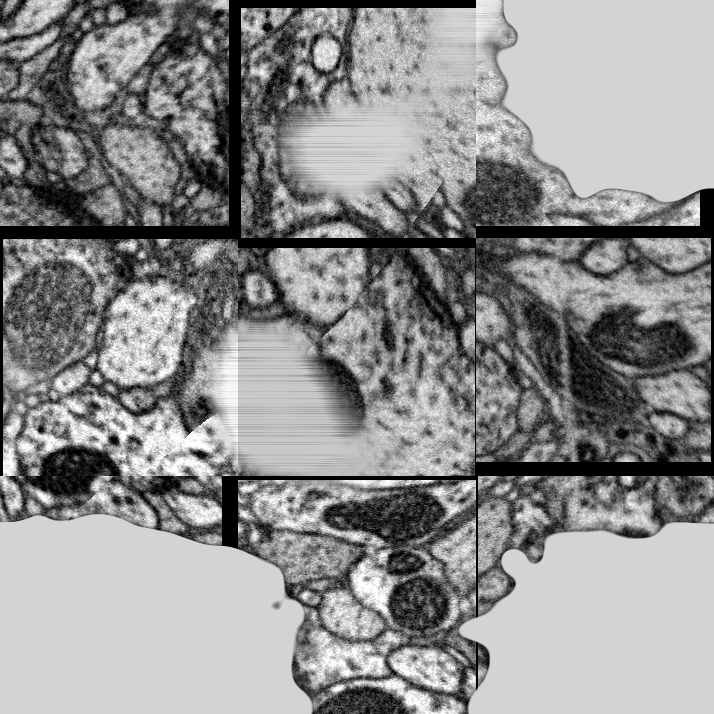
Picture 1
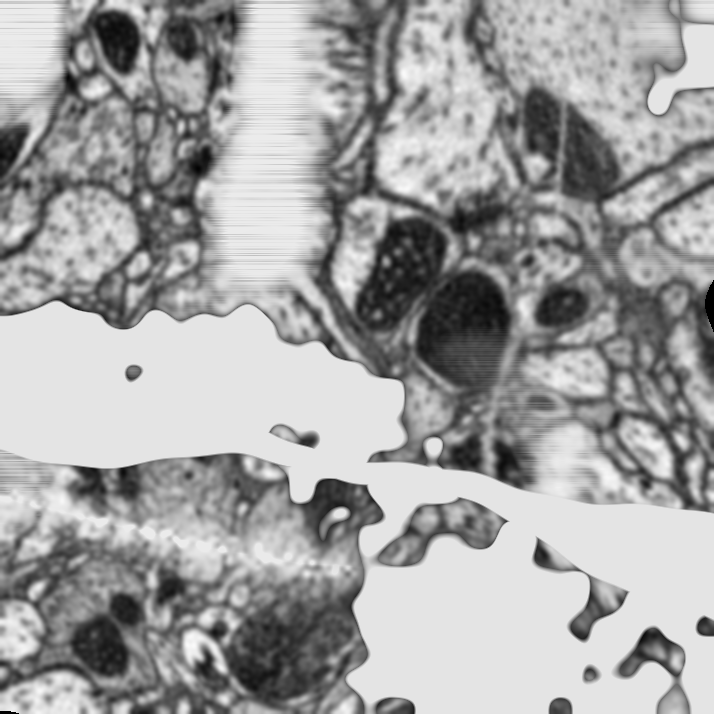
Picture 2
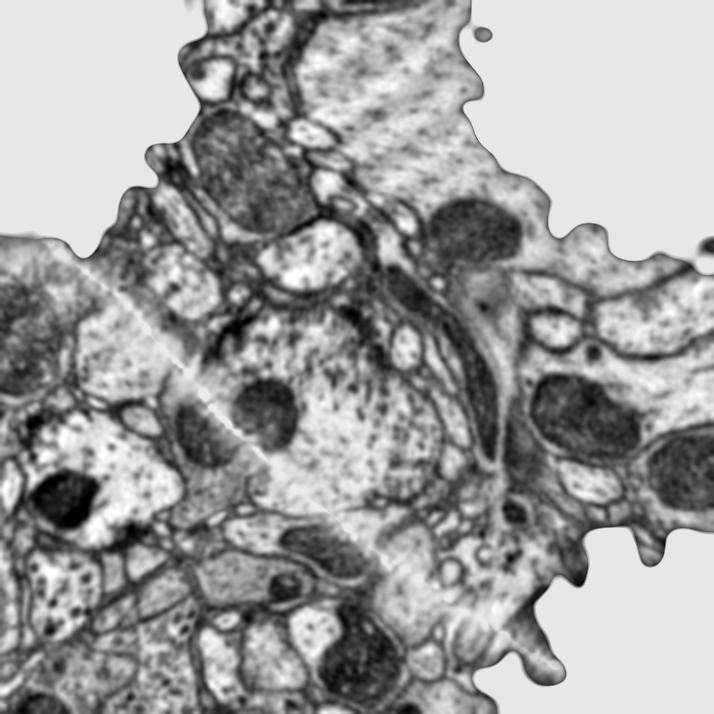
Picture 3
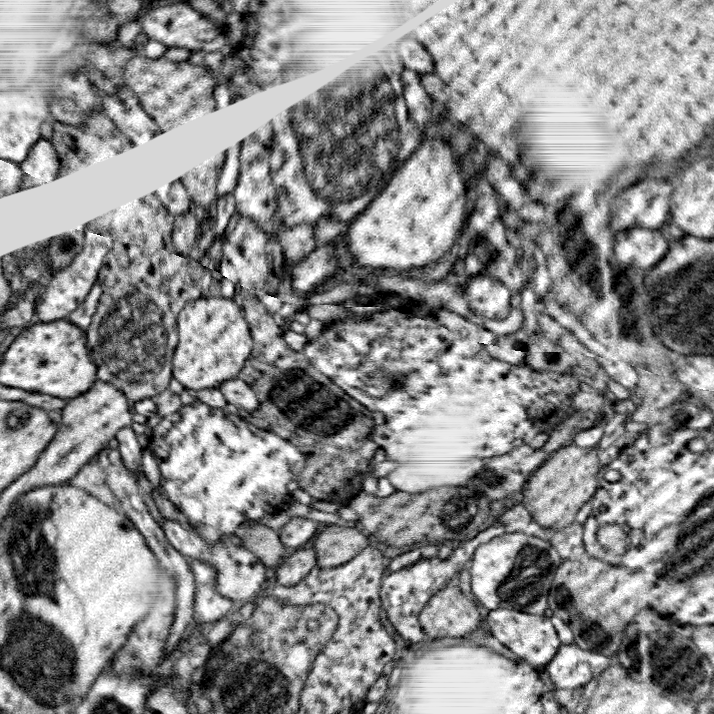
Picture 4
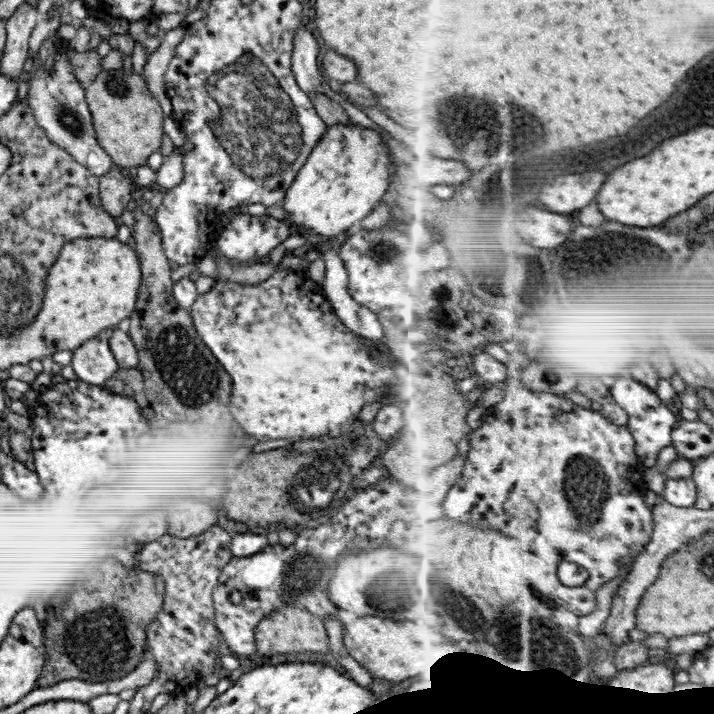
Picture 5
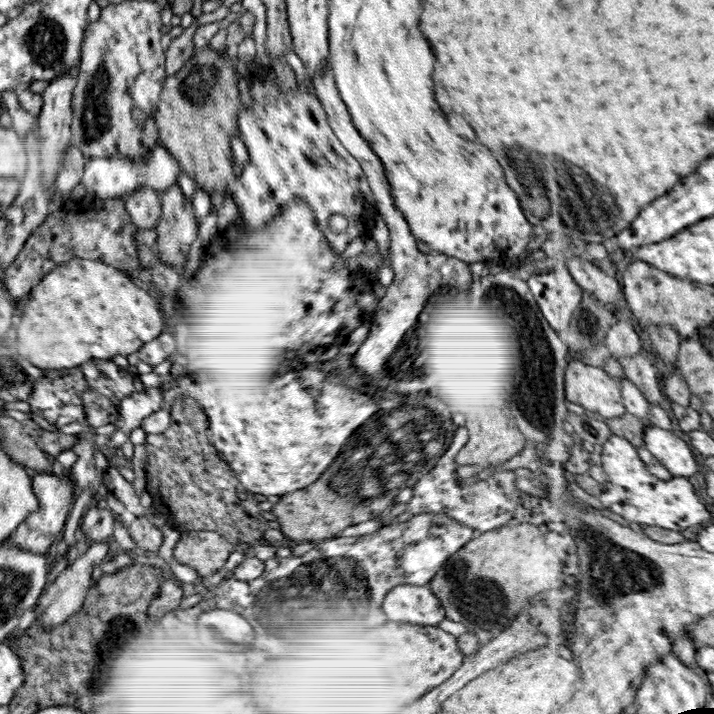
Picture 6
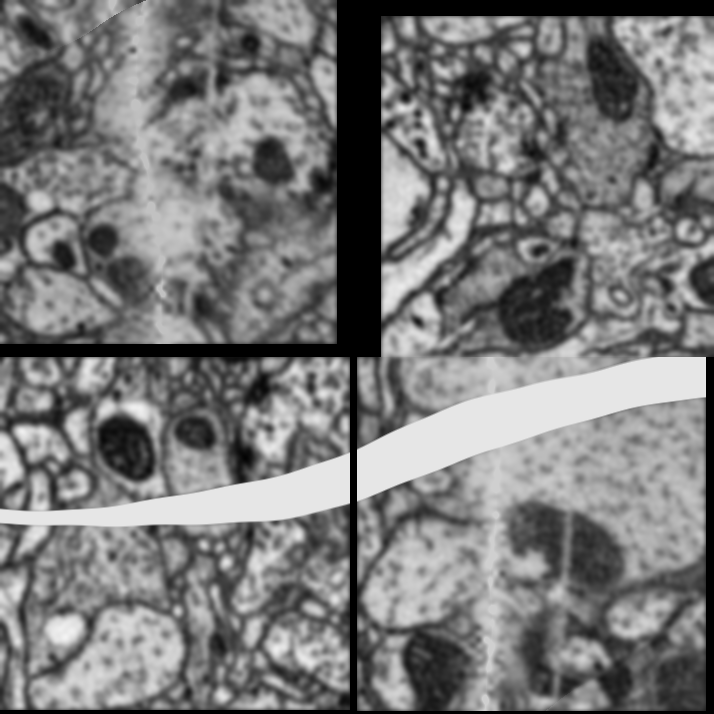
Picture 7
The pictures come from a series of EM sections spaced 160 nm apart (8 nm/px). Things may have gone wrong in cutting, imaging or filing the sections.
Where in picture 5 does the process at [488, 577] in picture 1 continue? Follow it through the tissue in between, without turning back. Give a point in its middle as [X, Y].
[442, 478]

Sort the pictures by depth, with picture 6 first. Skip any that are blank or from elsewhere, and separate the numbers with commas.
6, 2, 7, 5, 4, 3, 1

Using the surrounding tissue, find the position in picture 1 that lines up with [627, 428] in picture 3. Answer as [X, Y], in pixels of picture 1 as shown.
[694, 330]

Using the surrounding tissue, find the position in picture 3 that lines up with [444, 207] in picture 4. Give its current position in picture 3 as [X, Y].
[359, 241]

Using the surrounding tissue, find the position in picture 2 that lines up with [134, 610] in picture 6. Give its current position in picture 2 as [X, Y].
[135, 600]

